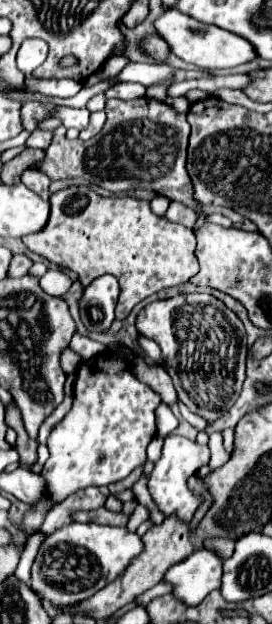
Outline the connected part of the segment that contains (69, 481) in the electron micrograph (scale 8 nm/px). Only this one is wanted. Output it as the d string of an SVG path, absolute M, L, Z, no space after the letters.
M101 354L83 362L75 372L73 406L65 418L51 428L47 438L51 456L41 476L47 480L49 498L31 508L25 516L23 532L29 536L39 530L47 510L63 502L75 490L107 486L127 478L133 468L145 464L145 450L157 436L155 410L159 404L161 396L133 376L125 358Z

